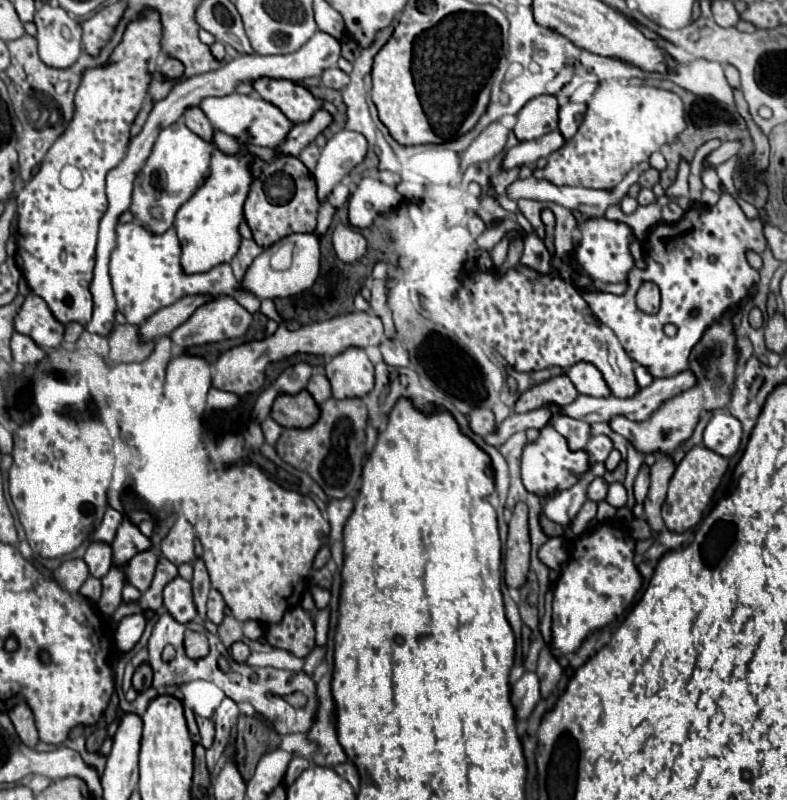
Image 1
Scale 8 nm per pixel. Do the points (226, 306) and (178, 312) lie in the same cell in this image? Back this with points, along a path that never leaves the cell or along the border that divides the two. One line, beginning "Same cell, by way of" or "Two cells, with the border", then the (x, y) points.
Two cells, with the border (169, 336), (175, 329), (179, 328), (179, 325), (188, 321), (189, 317), (198, 308), (202, 308), (203, 305), (216, 300), (217, 296)

